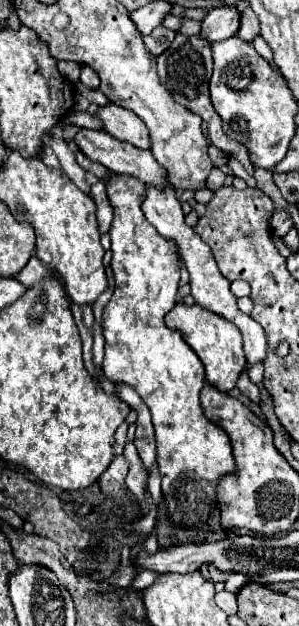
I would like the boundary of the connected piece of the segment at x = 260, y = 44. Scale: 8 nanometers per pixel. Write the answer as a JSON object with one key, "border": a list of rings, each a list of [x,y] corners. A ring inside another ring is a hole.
{"border":[[[258,36],[258,38],[254,40],[254,48],[256,48],[256,52],[258,52],[264,60],[268,60],[268,62],[270,62],[272,70],[276,70],[276,68],[274,68],[274,62],[272,62],[272,50],[270,50],[270,46],[264,42],[264,38],[260,38],[260,36]]]}

